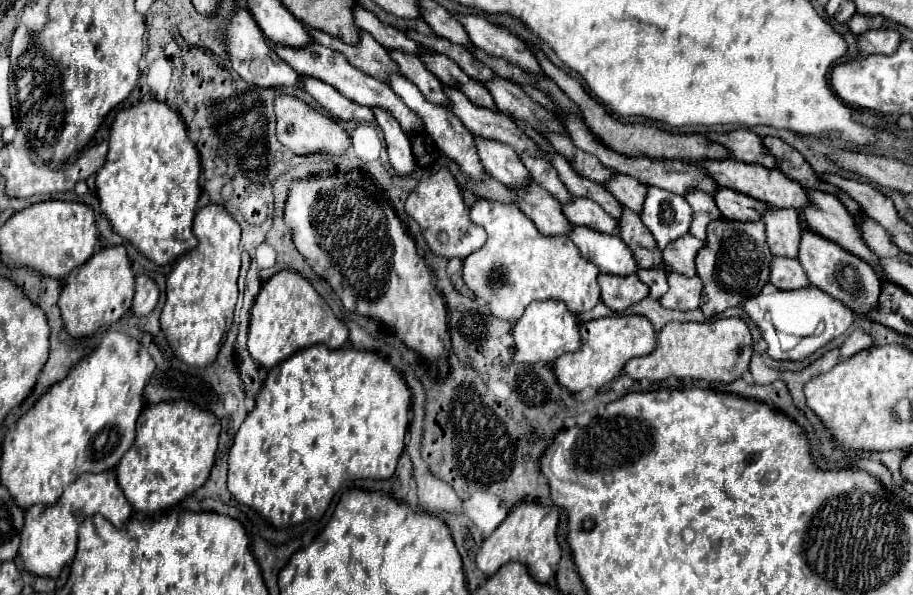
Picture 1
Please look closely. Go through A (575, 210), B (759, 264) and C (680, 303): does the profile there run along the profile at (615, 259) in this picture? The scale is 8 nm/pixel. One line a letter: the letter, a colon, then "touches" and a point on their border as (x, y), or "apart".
A: touches (594, 229)
B: apart
C: apart

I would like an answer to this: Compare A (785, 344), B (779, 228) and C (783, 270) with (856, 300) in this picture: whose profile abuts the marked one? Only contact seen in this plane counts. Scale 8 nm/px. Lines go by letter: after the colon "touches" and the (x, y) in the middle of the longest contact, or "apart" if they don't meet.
A: touches (835, 299)
B: touches (798, 244)
C: touches (804, 271)

